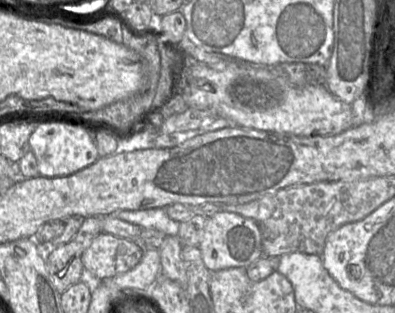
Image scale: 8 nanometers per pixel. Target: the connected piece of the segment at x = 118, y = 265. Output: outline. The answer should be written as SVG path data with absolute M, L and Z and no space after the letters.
M100 233L81 256L85 277L102 280L127 272L140 262L143 253L132 240Z

